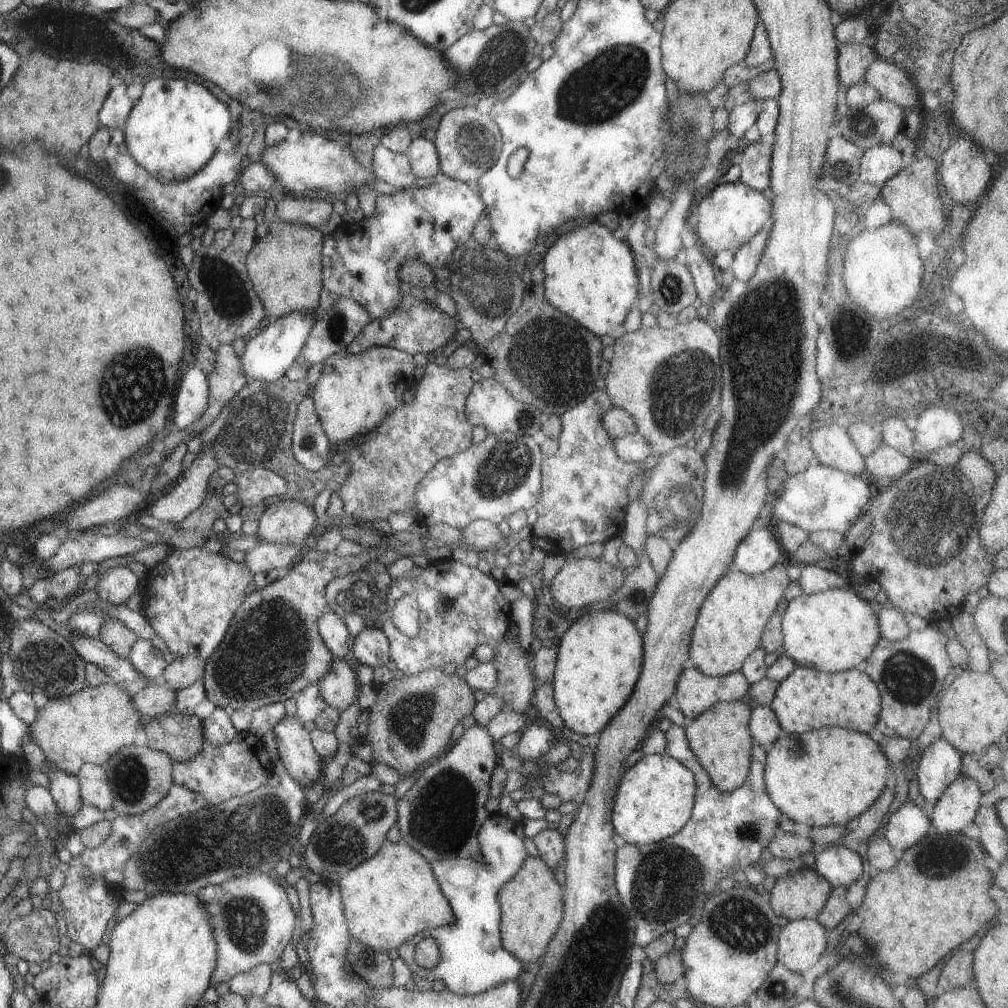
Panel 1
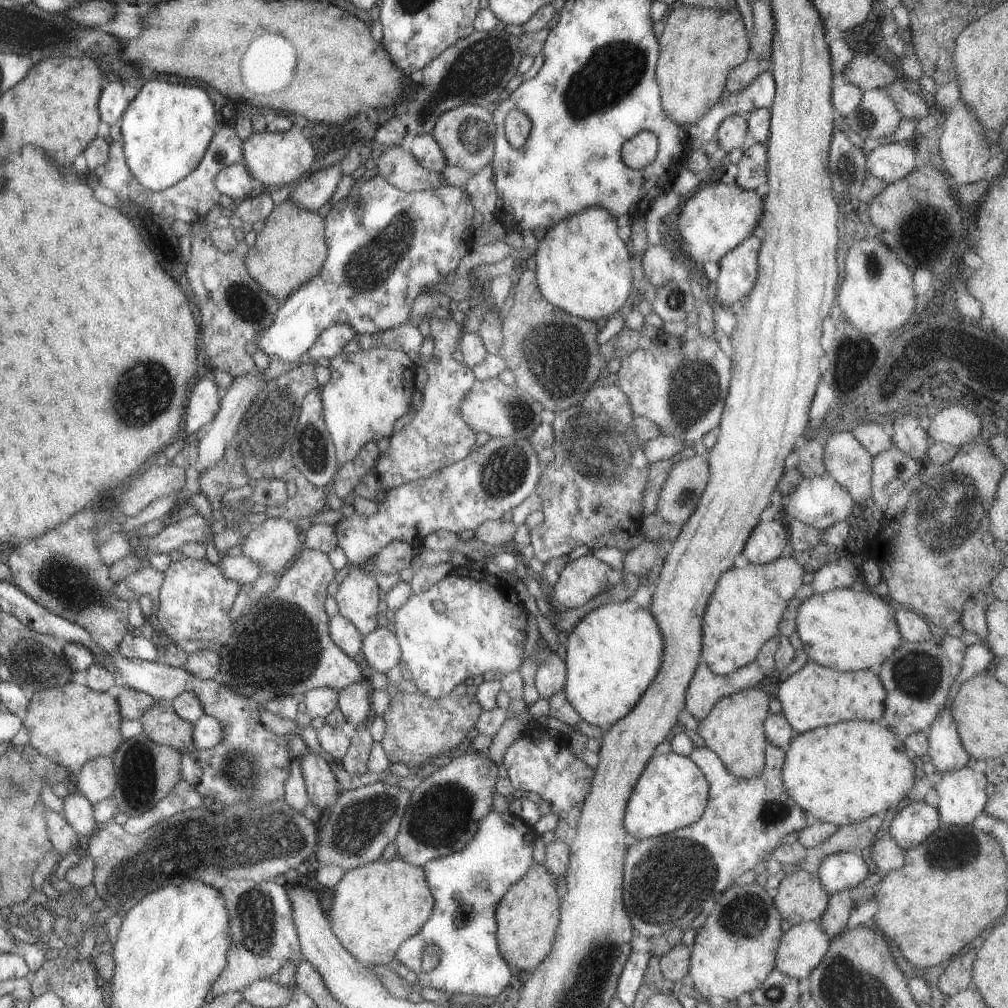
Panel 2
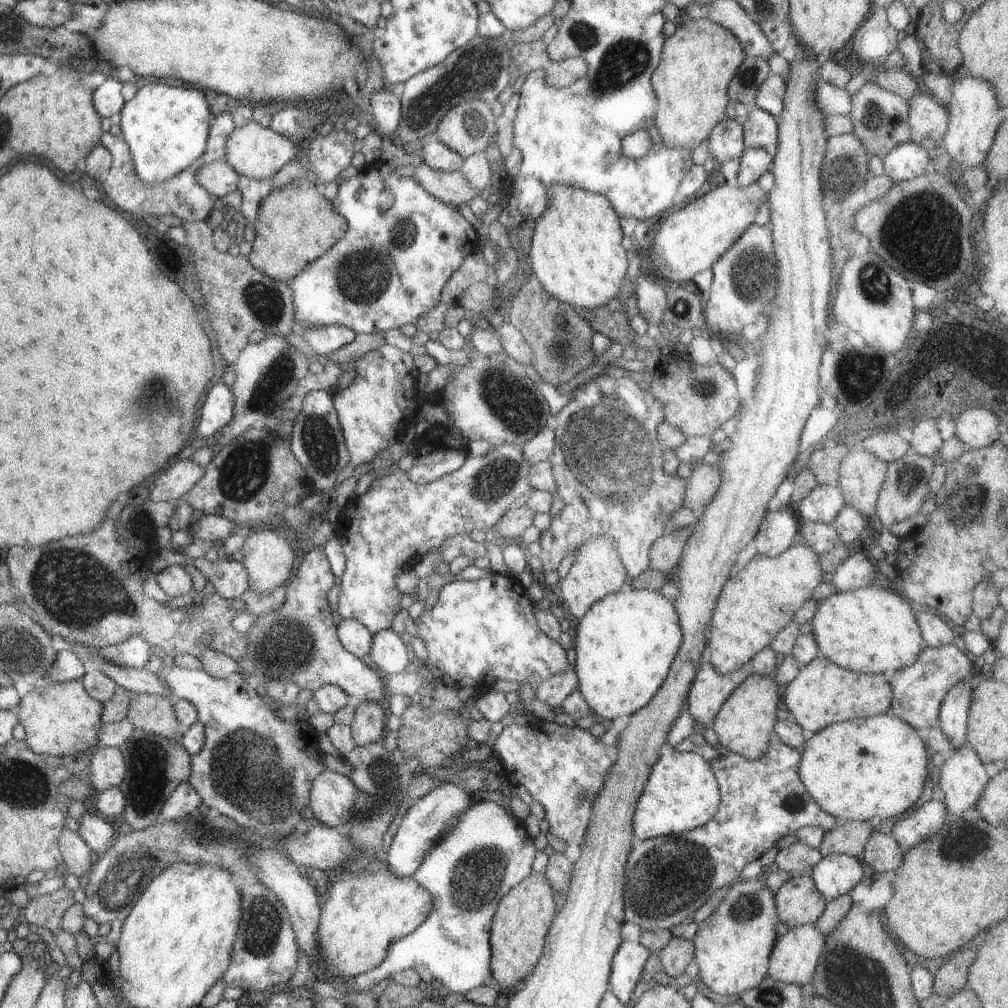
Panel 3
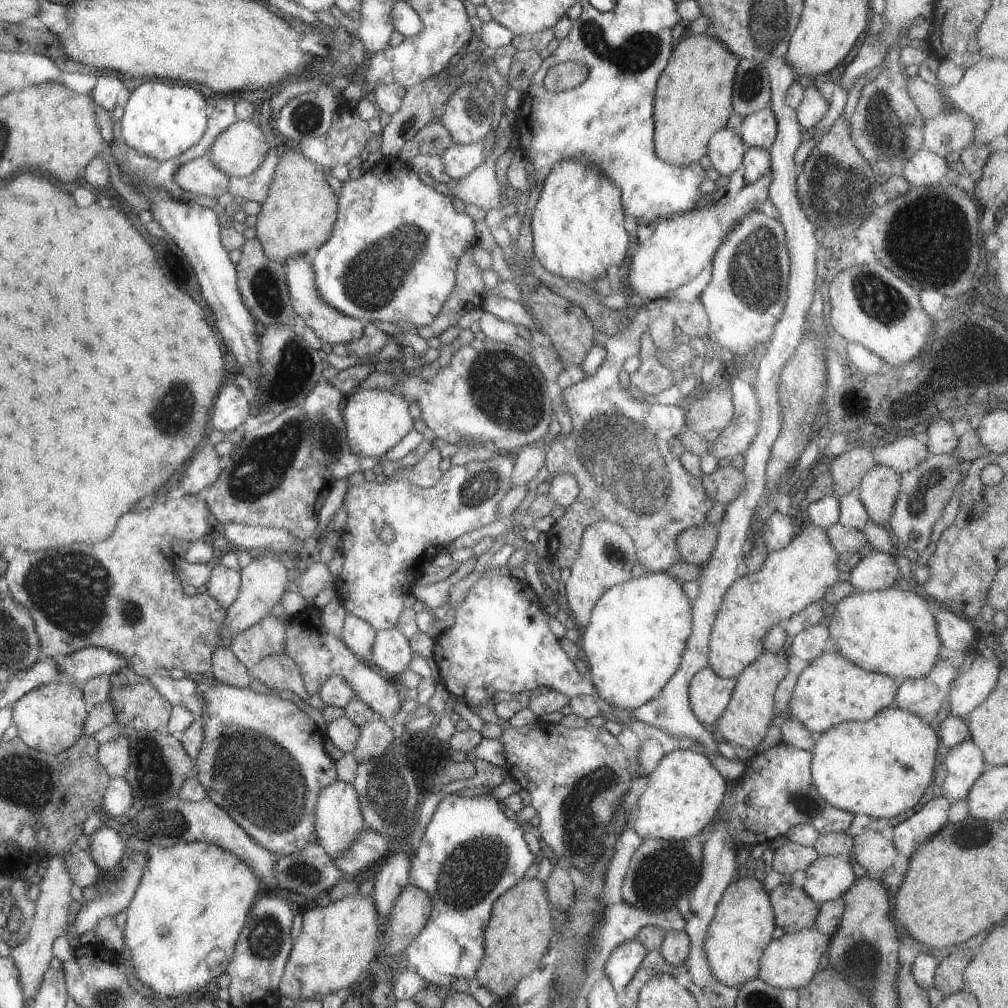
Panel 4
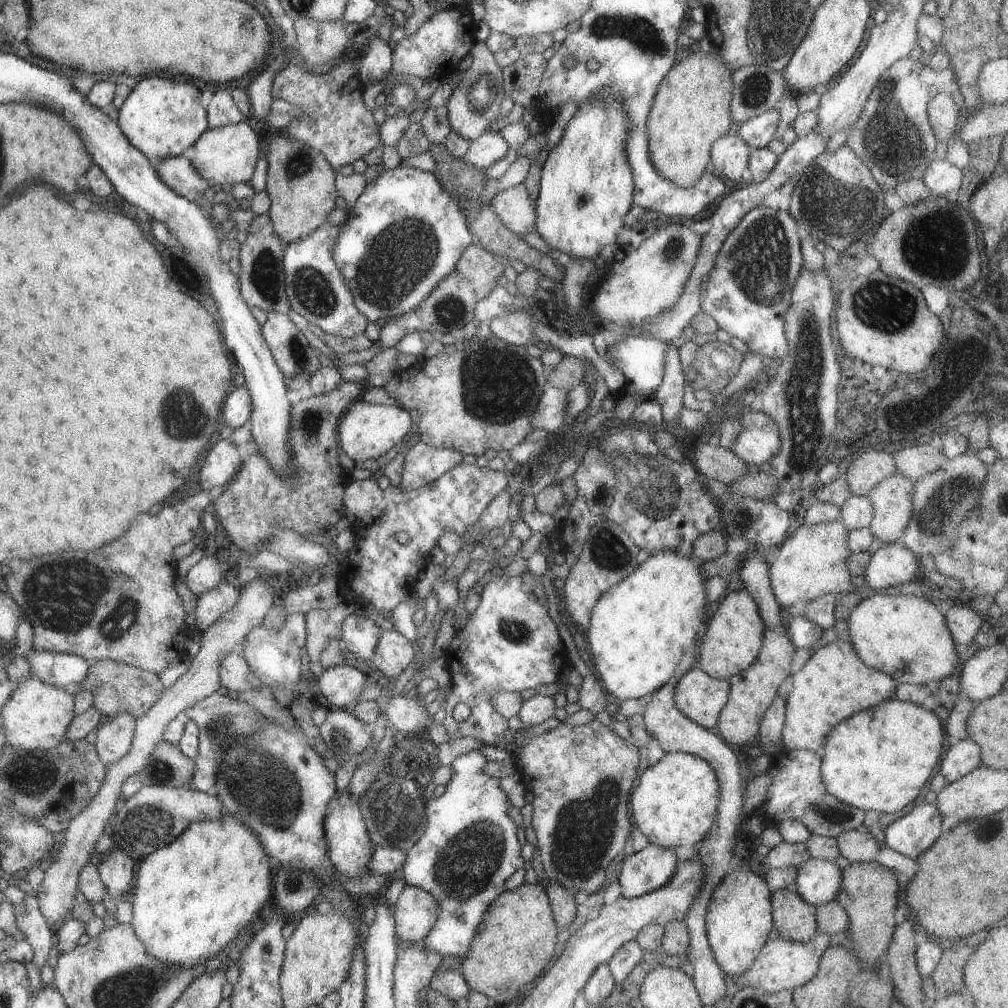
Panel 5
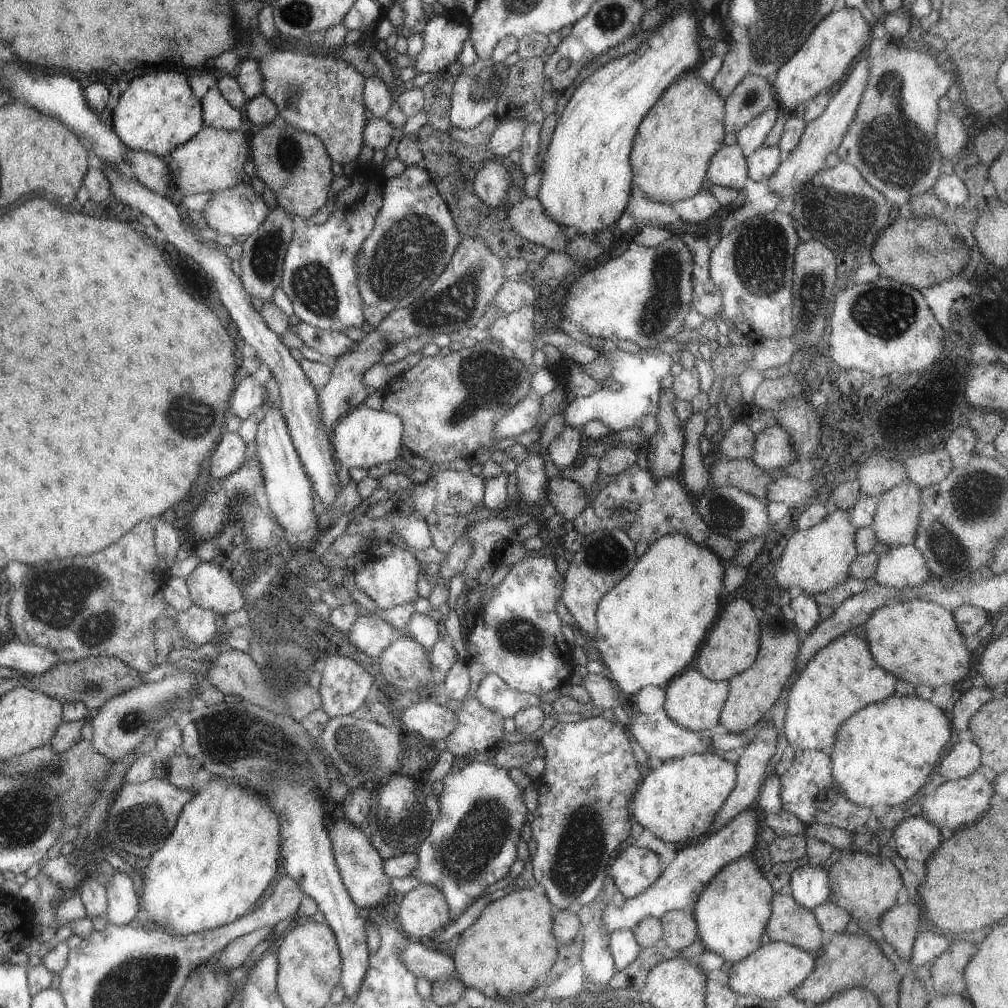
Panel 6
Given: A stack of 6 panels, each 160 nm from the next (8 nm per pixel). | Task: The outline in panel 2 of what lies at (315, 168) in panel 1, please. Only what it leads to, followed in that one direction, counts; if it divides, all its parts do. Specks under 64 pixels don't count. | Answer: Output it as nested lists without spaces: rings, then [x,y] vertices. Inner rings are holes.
[[[297,129],[283,133],[252,132],[241,141],[241,163],[247,168],[249,176],[270,188],[280,188],[295,181],[307,171],[314,169],[311,161],[317,159],[311,142]]]

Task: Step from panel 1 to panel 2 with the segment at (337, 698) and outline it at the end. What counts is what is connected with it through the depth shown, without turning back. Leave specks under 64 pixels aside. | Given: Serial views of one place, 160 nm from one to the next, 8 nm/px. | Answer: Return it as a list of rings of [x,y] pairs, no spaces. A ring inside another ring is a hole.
[[[351,683],[337,691],[336,708],[345,717],[346,729],[356,729],[361,725],[368,725],[373,716],[370,696],[371,690],[365,683]]]

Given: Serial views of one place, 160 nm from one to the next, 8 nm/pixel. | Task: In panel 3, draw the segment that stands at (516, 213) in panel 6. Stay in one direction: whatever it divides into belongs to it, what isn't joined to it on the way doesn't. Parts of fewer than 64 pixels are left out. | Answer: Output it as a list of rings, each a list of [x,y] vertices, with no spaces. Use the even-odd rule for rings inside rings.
[[[422,161],[416,166],[410,164],[409,166],[413,168],[409,178],[413,178],[415,184],[419,184],[427,194],[437,198],[440,202],[458,206],[478,194],[477,190],[471,188],[457,171],[432,170]]]

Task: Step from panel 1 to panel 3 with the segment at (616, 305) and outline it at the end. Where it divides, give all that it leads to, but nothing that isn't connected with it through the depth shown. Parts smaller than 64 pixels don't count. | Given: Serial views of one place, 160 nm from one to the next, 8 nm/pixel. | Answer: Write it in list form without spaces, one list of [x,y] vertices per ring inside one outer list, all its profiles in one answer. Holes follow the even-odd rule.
[[[553,184],[547,190],[545,212],[535,220],[527,266],[543,292],[575,310],[613,304],[622,288],[628,255],[621,247],[619,218],[603,196]]]

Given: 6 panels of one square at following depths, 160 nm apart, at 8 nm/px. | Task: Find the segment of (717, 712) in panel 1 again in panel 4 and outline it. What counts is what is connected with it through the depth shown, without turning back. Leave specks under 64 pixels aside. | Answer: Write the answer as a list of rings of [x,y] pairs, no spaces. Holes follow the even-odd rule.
[[[781,650],[776,653],[763,652],[734,678],[729,702],[715,721],[715,728],[723,740],[732,746],[743,746],[747,749],[762,742],[773,718],[774,690],[789,668],[786,659],[787,656]]]

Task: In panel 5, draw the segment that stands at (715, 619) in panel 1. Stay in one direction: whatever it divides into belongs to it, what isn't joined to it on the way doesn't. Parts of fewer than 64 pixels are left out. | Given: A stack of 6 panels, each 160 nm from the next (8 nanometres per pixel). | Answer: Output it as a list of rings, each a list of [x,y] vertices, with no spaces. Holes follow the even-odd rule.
[[[838,519],[812,525],[801,524],[779,544],[777,558],[768,566],[768,581],[779,608],[789,607],[795,600],[845,592],[853,588],[846,560],[851,554],[845,546],[848,529]],[[745,589],[725,593],[712,606],[711,614],[705,623],[706,630],[697,649],[696,666],[706,675],[728,680],[741,673],[756,659],[764,626],[756,602]]]

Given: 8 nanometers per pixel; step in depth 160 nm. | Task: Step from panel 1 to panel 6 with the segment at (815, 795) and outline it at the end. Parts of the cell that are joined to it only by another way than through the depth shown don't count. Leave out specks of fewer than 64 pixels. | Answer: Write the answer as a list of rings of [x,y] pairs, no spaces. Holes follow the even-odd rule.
[[[893,694],[867,704],[837,729],[829,752],[835,790],[862,807],[901,804],[921,788],[949,738],[948,714],[917,695]]]

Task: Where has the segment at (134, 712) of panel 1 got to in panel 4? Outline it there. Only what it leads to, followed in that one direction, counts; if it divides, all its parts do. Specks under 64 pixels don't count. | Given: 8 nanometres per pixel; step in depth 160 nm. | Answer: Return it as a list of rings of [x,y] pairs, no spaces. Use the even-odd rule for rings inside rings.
[[[58,679],[32,688],[18,698],[10,709],[12,725],[17,730],[17,738],[27,748],[48,755],[67,750],[69,746],[73,746],[77,738],[91,737],[92,734],[115,721],[109,701],[94,704],[87,710],[82,690],[74,684],[63,683]]]

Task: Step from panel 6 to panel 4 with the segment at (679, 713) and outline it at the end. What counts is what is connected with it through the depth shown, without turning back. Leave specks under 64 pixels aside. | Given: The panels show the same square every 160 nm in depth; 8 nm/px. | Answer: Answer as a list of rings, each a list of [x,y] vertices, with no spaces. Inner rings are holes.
[[[708,666],[688,682],[688,703],[695,718],[705,726],[715,724],[729,702],[734,679],[717,676]]]

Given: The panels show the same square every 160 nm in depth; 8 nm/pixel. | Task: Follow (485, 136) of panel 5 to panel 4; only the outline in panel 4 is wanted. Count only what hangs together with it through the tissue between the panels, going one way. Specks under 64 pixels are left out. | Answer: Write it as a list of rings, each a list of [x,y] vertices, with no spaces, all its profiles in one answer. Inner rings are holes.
[[[479,139],[471,144],[455,145],[447,147],[439,158],[445,166],[445,173],[450,179],[457,180],[472,170],[475,170],[490,153],[485,148],[485,141]]]

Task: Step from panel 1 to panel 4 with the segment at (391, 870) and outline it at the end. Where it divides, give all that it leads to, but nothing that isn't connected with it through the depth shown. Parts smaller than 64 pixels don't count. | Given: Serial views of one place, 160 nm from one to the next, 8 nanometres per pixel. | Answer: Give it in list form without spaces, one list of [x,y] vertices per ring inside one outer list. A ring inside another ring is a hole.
[[[407,883],[397,895],[393,906],[386,918],[387,928],[381,931],[378,928],[378,918],[375,907],[370,897],[357,893],[343,897],[335,902],[329,902],[327,906],[309,908],[302,914],[301,930],[293,939],[284,969],[278,984],[278,994],[281,1001],[319,999],[325,995],[331,995],[347,988],[354,980],[366,970],[368,964],[376,957],[377,953],[383,953],[387,958],[397,956],[414,938],[421,932],[427,922],[432,907],[432,900],[420,888]]]

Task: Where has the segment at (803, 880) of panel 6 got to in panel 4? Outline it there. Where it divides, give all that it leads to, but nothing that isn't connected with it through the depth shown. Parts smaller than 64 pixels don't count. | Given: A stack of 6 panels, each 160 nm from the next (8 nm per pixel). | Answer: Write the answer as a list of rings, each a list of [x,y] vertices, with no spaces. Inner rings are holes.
[[[818,856],[807,868],[803,869],[805,881],[801,888],[818,905],[844,894],[856,879],[849,866],[848,857]]]

